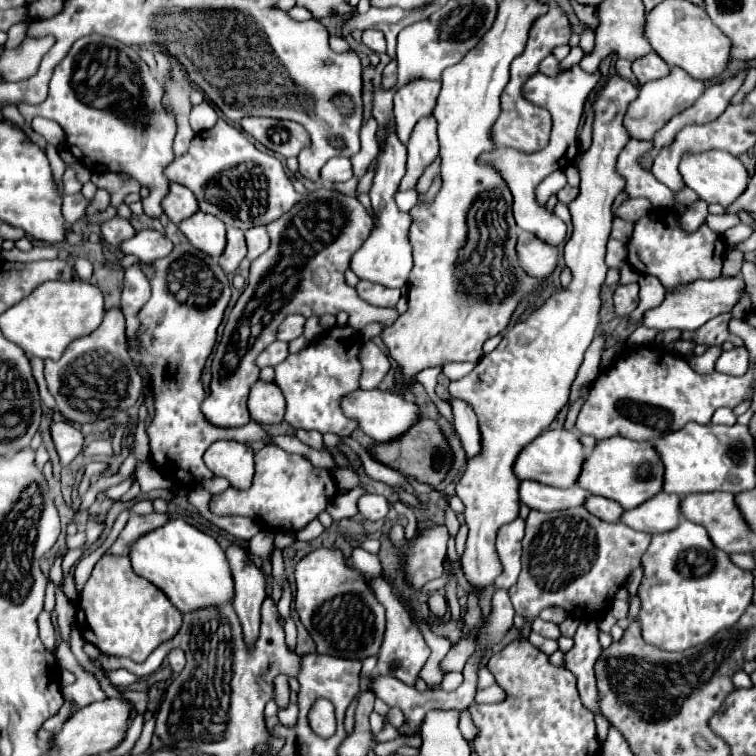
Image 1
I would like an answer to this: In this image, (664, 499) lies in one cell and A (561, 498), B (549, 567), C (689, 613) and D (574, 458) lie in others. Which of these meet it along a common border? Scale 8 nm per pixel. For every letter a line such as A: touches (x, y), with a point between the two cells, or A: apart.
A: apart
B: touches (634, 528)
C: touches (668, 530)
D: apart

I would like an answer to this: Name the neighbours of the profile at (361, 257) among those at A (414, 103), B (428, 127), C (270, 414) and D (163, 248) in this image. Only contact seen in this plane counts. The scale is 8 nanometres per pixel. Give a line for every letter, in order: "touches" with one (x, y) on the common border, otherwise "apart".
A: touches (397, 136)
B: touches (405, 166)
C: apart
D: apart

